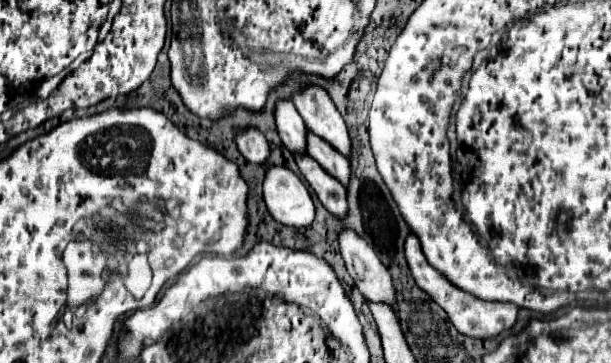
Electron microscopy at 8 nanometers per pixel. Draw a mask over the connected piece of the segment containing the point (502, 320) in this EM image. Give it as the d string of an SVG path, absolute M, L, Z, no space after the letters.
M412 234L406 238L406 260L410 264L410 272L416 280L416 284L448 314L450 322L454 324L454 328L460 334L480 338L480 340L490 340L490 338L496 338L498 334L514 328L514 324L518 320L518 308L514 304L494 304L494 302L478 300L478 298L470 296L468 292L464 292L464 290L456 288L454 284L450 284L446 278L440 276L440 272L436 272L436 268L432 268L428 264L428 260L422 254L422 248L420 248L418 240Z

